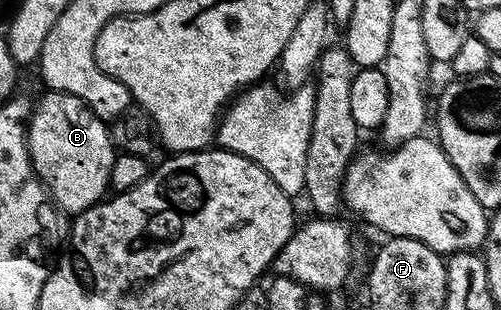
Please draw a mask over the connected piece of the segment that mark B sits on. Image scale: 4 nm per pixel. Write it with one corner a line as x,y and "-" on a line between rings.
47,91
44,92
44,94
44,97
39,101
39,105
37,101
37,104
34,106
34,108
32,108
31,116
26,122
27,150
31,156
31,166
35,169
35,173
39,177
40,181
46,185
48,193
51,194
51,200
55,202
56,206
58,206
58,208
62,210
64,214
78,215
84,213
89,207
93,207
98,201
104,200
105,194
108,192
111,184
111,172
113,171
113,163
115,162
117,156
117,150
111,143
111,134
108,126
81,99
77,99
68,93
56,93
54,91

